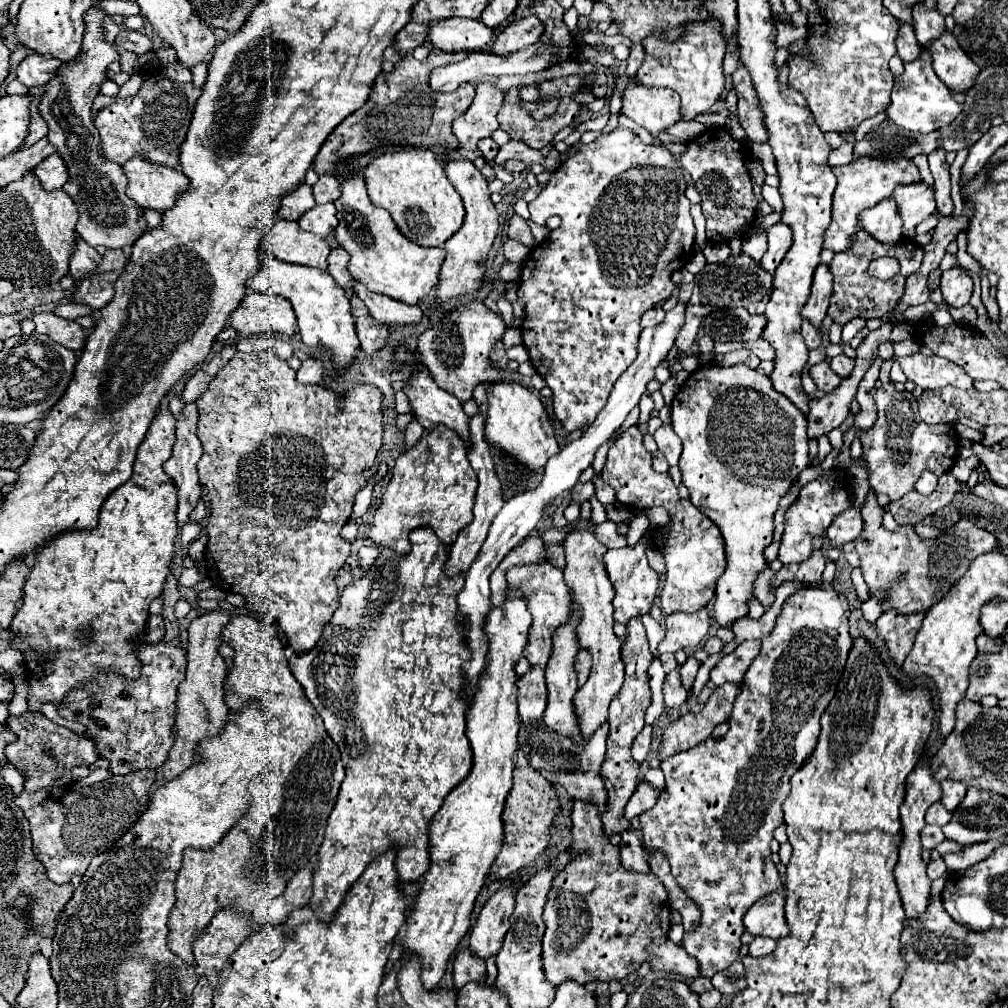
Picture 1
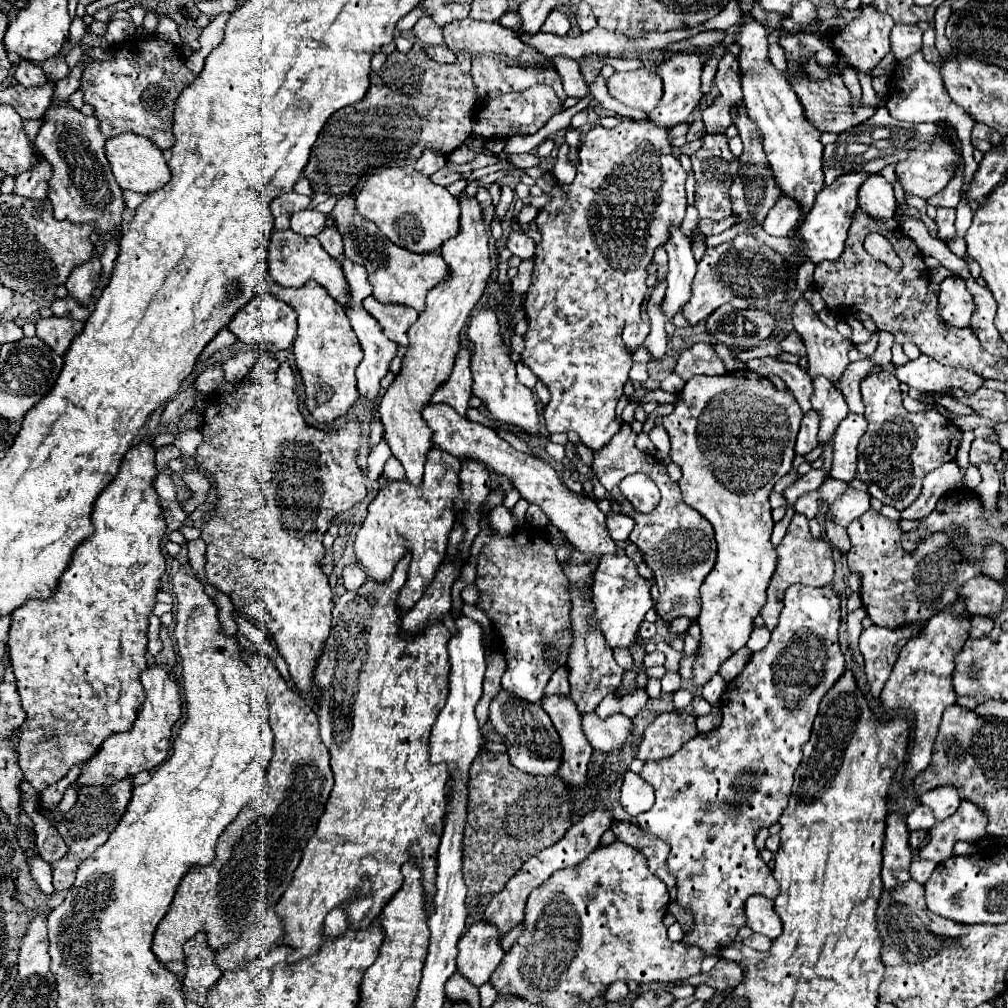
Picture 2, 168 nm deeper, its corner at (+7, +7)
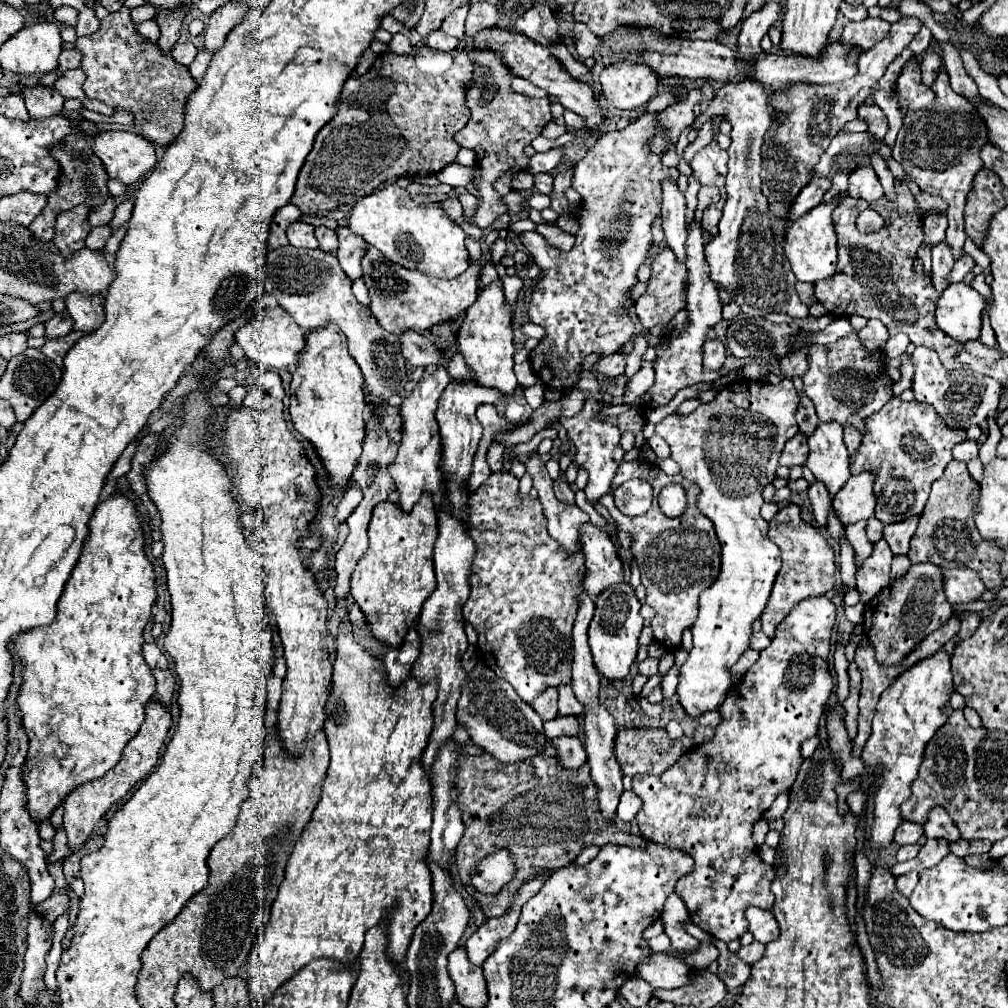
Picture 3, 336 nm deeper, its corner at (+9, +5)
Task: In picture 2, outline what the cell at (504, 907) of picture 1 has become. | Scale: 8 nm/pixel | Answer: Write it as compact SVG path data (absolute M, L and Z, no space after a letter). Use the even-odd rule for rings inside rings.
M475 921L457 943L457 971L461 971L477 987L489 981L491 973L503 959L497 927L489 921Z

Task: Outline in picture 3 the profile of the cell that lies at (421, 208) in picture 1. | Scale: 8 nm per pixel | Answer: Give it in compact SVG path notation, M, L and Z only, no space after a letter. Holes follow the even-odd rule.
M385 185L359 199L351 211L349 227L369 245L377 247L389 261L405 269L415 269L437 279L455 279L469 267L463 229L455 225L437 203L417 205L409 193L397 185Z

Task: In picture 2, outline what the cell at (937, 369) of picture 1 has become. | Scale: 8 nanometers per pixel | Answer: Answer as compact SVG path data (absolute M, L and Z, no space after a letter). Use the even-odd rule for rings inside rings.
M919 355L915 361L897 365L893 375L917 391L945 391L949 387L961 387L971 393L983 385L983 377L961 367L939 365L929 355Z

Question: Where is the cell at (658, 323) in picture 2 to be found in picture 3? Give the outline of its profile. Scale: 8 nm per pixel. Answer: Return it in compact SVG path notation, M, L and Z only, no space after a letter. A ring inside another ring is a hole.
M659 243L659 249L661 251L655 255L655 259L649 265L651 277L647 281L647 291L634 304L635 313L645 329L651 329L655 325L667 325L673 319L673 315L685 307L685 279L687 279L685 265L677 261L669 245Z

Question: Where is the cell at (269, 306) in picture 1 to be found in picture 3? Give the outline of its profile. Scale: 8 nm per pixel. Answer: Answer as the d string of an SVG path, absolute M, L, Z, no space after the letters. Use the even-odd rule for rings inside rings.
M281 307L263 309L247 325L243 325L243 329L239 329L235 335L237 335L235 341L243 347L243 351L247 353L251 361L255 361L261 367L273 369L273 371L293 369L297 365L299 353L303 353L305 349L305 333L299 331L297 323Z

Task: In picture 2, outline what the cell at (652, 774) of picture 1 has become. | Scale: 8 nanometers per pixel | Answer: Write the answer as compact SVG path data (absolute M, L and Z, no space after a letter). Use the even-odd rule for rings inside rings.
M627 771L621 787L621 805L629 815L639 815L653 807L655 789L639 773Z

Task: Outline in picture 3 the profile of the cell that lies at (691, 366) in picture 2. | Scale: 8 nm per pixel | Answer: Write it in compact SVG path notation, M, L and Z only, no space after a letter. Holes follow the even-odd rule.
M711 339L711 341L707 341L703 347L705 347L705 349L703 349L703 355L705 355L705 357L703 357L703 367L711 369L711 371L723 369L725 359L727 359L727 349L725 349L725 345L723 345L721 341L717 341L717 339Z

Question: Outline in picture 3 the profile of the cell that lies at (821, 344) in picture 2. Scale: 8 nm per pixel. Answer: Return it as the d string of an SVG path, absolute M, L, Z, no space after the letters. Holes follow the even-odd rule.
M849 333L841 339L841 353L829 351L829 347L809 347L807 353L809 371L803 377L805 393L815 403L819 421L837 421L841 427L855 427L865 435L865 419L877 413L893 397L893 381L887 375L887 355L885 351L867 351L859 341L857 333Z

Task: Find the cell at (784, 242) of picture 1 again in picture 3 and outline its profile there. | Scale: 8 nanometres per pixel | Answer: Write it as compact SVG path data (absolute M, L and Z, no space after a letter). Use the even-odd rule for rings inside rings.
M813 179L795 199L795 203L791 205L791 215L789 219L799 219L801 215L805 215L807 211L811 211L813 207L817 207L823 201L823 195L831 189L831 179Z

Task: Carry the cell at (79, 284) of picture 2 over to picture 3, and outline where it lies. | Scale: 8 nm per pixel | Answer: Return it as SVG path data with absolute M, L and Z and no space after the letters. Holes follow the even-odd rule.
M71 293L65 299L67 311L73 319L73 329L81 333L93 333L103 321L105 321L105 311L103 311L103 299L101 297L85 297L81 293Z

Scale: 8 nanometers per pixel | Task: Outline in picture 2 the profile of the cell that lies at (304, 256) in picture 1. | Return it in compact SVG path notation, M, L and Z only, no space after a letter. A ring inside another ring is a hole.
M275 229L269 241L269 273L277 283L287 287L297 287L309 279L315 279L329 291L333 299L337 299L341 305L347 305L347 285L341 273L341 265L325 253L317 237L303 237L293 229L285 229L285 231Z

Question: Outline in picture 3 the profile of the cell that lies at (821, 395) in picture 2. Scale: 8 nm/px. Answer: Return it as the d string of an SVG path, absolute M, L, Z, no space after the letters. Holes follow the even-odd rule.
M821 423L813 437L809 437L807 467L825 483L831 499L851 477L849 453L845 449L843 429L839 423Z

